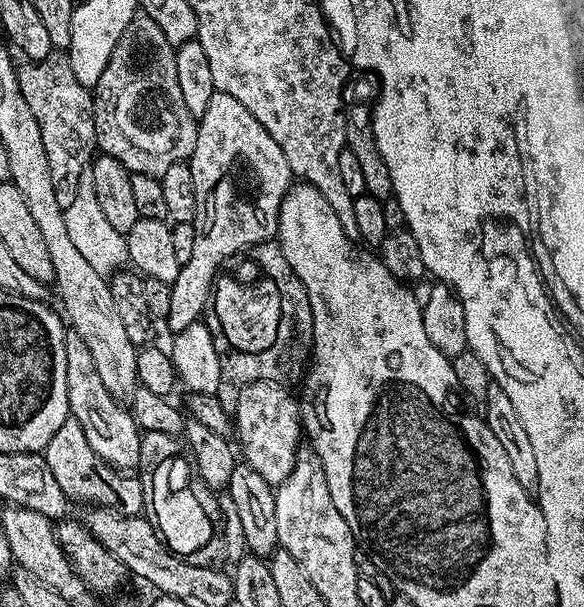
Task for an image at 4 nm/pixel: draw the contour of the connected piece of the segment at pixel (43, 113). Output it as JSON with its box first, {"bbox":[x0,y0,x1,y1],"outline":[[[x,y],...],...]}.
{"bbox":[18,52,96,210],"outline":[[[55,52],[44,56],[39,62],[27,61],[18,66],[20,92],[24,92],[24,100],[28,100],[28,108],[32,108],[32,116],[36,116],[36,124],[40,124],[40,136],[44,139],[44,152],[48,152],[48,168],[52,172],[52,189],[56,192],[56,204],[66,210],[76,200],[76,192],[80,192],[80,176],[88,172],[88,167],[96,157],[96,124],[94,123],[94,95],[91,87],[80,84],[72,72],[70,55],[66,52]]]}

